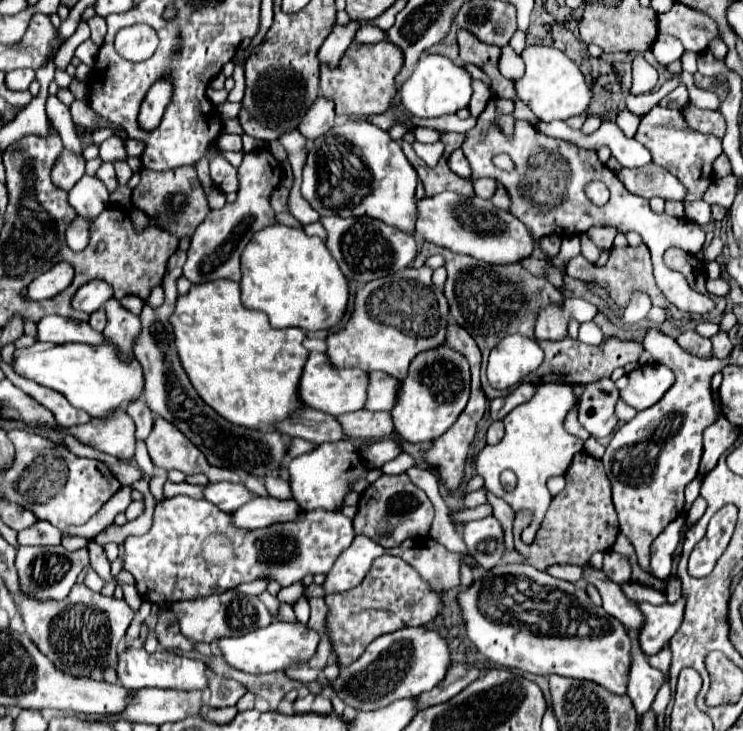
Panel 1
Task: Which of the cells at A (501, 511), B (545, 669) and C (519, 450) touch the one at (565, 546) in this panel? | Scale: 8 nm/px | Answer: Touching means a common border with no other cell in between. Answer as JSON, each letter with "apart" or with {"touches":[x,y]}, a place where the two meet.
{"A":{"touches":[512,531]},"B":{"touches":[535,567]},"C":{"touches":[525,526]}}

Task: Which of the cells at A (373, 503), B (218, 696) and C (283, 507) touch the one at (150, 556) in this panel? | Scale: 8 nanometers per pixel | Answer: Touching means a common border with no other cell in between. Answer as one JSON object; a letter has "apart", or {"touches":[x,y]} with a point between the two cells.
{"A":{"touches":[353,527]},"B":"apart","C":{"touches":[265,526]}}

